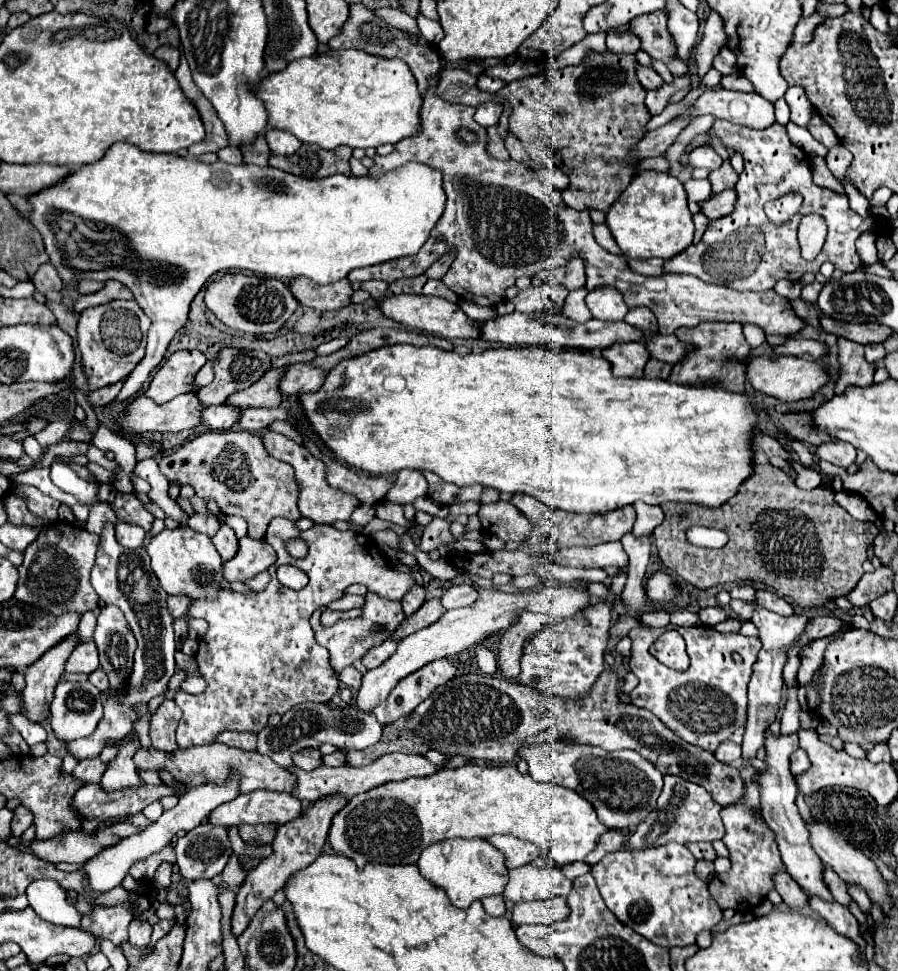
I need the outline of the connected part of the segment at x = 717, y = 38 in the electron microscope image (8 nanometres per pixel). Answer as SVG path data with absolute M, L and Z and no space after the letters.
M710 11L706 25L704 25L704 31L702 31L702 39L698 41L696 51L694 51L698 81L702 81L704 73L710 71L714 57L724 47L726 47L726 33L724 33L724 27L722 27L722 17L716 11Z

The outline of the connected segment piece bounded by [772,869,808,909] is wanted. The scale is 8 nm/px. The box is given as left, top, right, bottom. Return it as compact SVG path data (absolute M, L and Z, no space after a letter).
M782 869L778 873L772 875L772 881L774 881L774 889L780 893L780 897L784 899L784 903L790 907L790 909L796 909L796 907L806 907L808 905L808 897L806 893L800 889L800 885Z

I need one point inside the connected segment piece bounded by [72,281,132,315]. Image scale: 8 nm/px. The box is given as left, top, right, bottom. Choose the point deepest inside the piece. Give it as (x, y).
(112, 290)

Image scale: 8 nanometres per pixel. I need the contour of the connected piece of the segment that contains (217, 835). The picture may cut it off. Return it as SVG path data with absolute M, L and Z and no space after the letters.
M204 823L176 841L176 863L184 879L214 879L232 855L228 827Z

